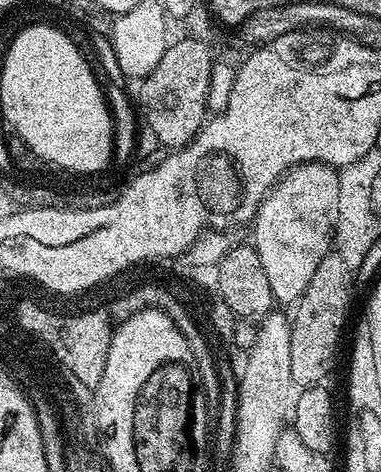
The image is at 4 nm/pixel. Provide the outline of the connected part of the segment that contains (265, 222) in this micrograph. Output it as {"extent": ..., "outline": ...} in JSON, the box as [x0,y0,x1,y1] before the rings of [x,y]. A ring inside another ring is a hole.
{"extent":[253,164,339,305],"outline":[[[299,164],[275,183],[257,210],[253,221],[253,229],[255,228],[253,247],[261,260],[261,265],[265,268],[274,299],[280,305],[298,304],[305,286],[309,286],[309,278],[313,278],[317,266],[321,266],[321,258],[325,258],[325,254],[331,251],[335,236],[338,189],[339,174],[330,164]]]}

